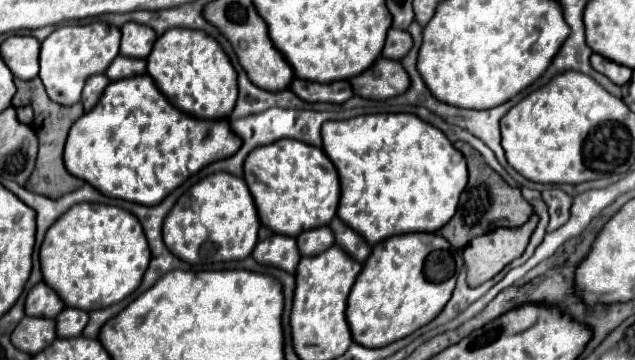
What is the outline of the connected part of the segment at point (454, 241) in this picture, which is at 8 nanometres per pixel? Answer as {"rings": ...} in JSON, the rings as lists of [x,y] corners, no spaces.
{"rings":[[[456,142],[454,144],[466,158],[468,162],[468,172],[470,172],[470,182],[466,186],[466,190],[462,192],[460,196],[460,204],[458,204],[458,212],[456,216],[452,216],[452,220],[438,230],[440,236],[444,236],[452,248],[456,250],[462,250],[472,238],[476,236],[482,236],[484,232],[490,232],[494,228],[500,228],[500,226],[506,226],[506,228],[518,228],[522,226],[530,216],[532,216],[532,206],[522,198],[520,190],[518,188],[510,188],[508,184],[498,184],[498,186],[492,186],[492,180],[486,180],[486,174],[484,174],[484,158],[468,144],[464,142]]]}

